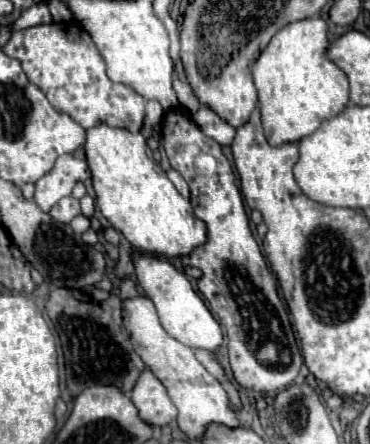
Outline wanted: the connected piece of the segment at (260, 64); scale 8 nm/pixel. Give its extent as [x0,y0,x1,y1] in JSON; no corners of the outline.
[252,16,350,146]

